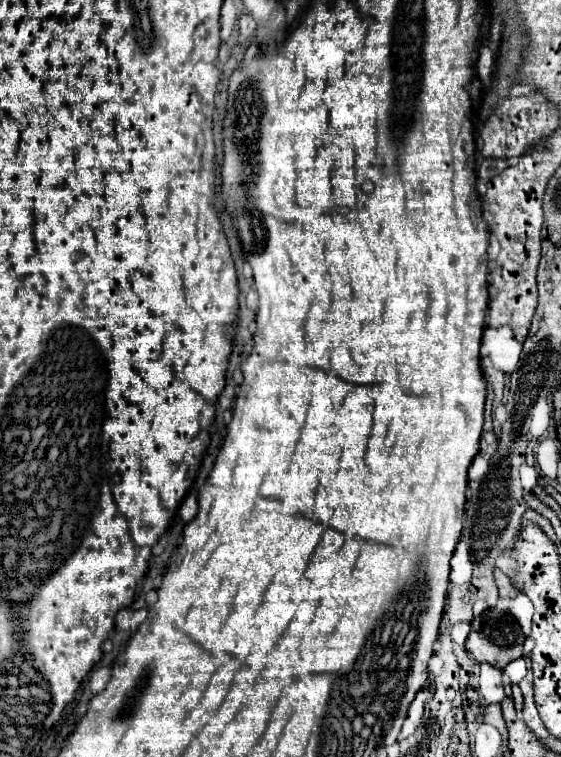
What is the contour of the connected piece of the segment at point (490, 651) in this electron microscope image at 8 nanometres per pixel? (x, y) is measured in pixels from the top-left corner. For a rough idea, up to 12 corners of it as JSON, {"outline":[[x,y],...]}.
{"outline":[[487,609],[471,621],[467,651],[505,669],[523,655],[515,617]]}

